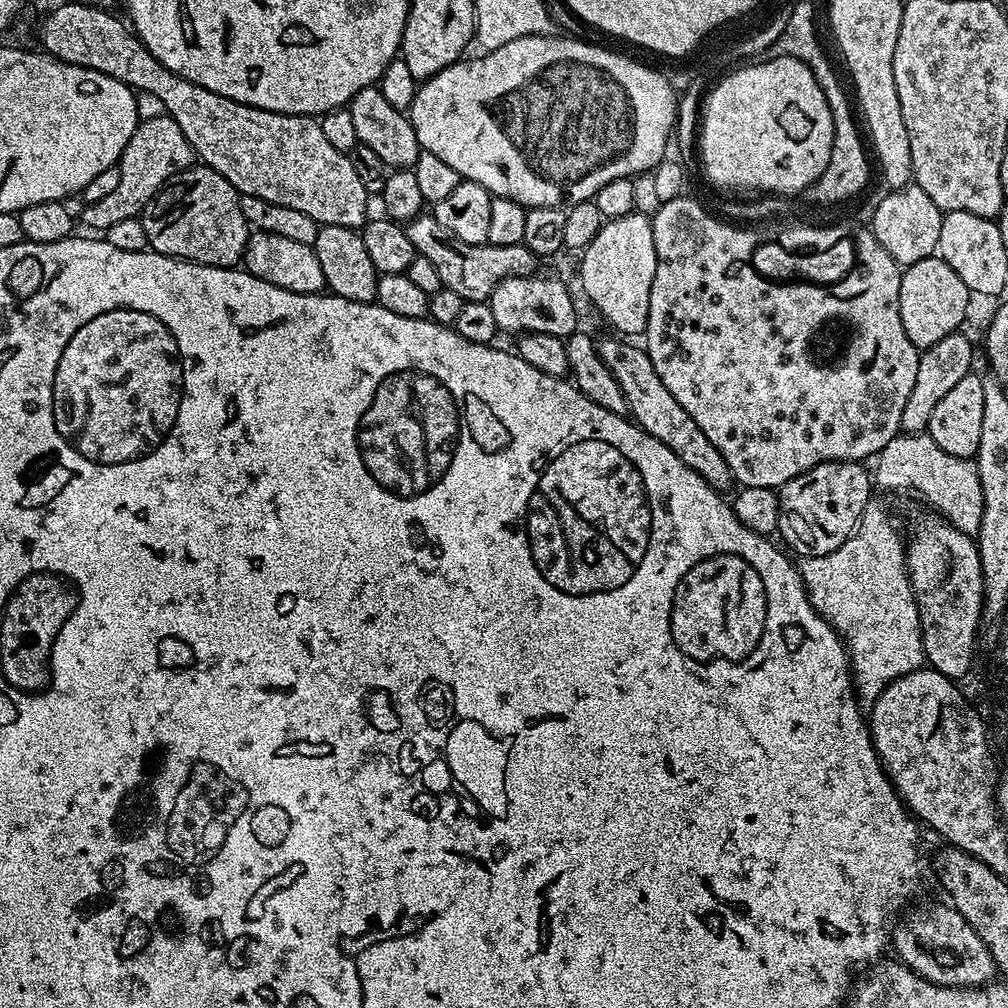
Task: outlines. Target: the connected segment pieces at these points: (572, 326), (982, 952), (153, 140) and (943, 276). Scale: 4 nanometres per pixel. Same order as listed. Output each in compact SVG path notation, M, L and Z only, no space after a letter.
M505 276L490 297L494 310L497 329L504 328L511 334L537 332L567 338L577 331L576 308L572 305L572 296L560 280L552 276Z
M948 902L920 908L901 924L899 921L894 928L894 948L895 944L900 955L897 957L902 958L912 972L943 988L975 988L989 983L997 975L996 964L982 938L978 938L970 922Z
M165 114L160 117L140 120L136 133L126 142L124 153L118 157L120 177L116 180L112 192L96 200L84 212L84 220L92 228L106 230L114 226L114 222L122 222L125 218L137 218L144 209L163 192L168 181L173 180L179 172L193 167L194 153L186 134L182 134L182 126Z
M939 255L922 258L900 273L900 317L906 338L918 350L934 346L946 334L957 331L966 320L968 287Z

